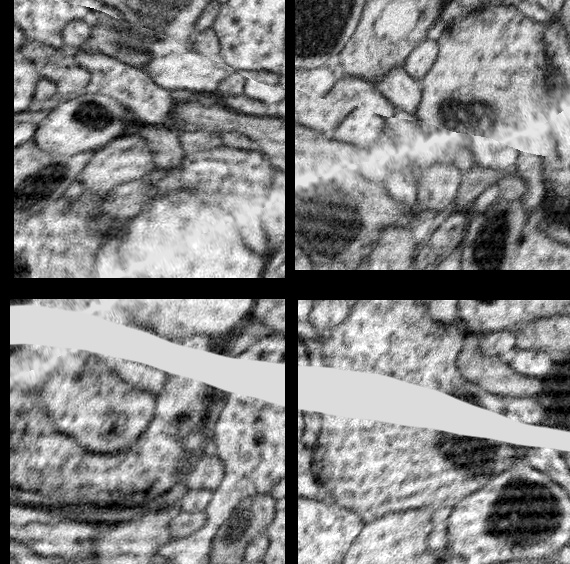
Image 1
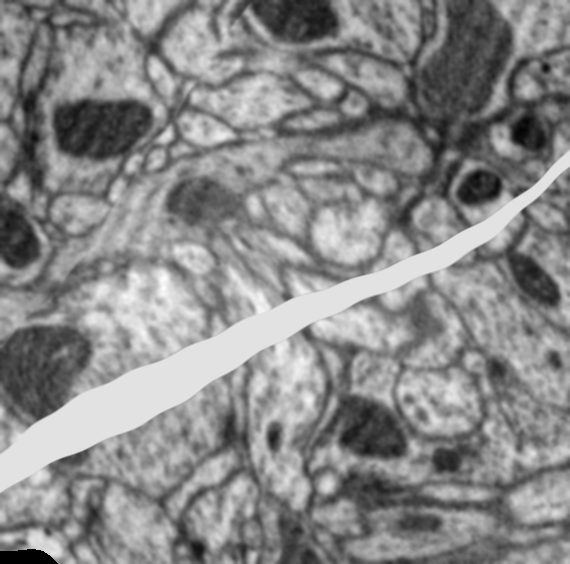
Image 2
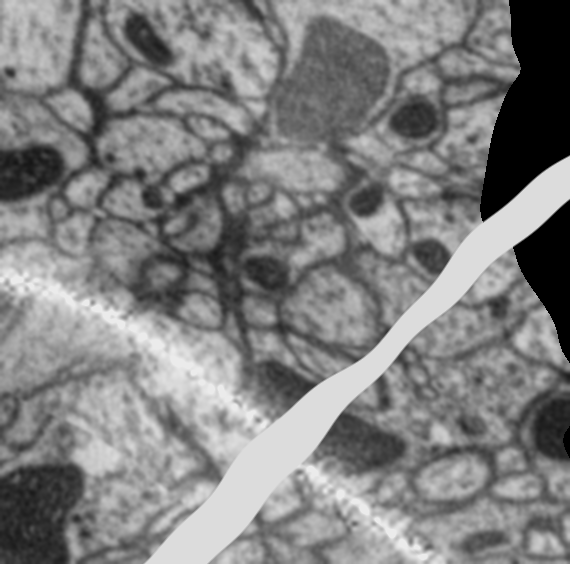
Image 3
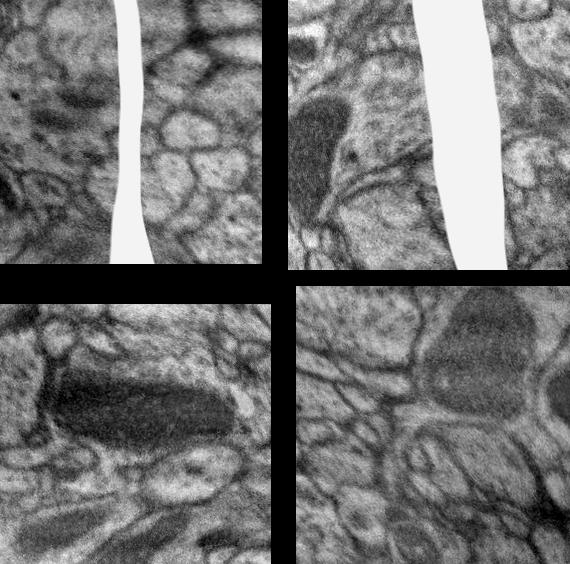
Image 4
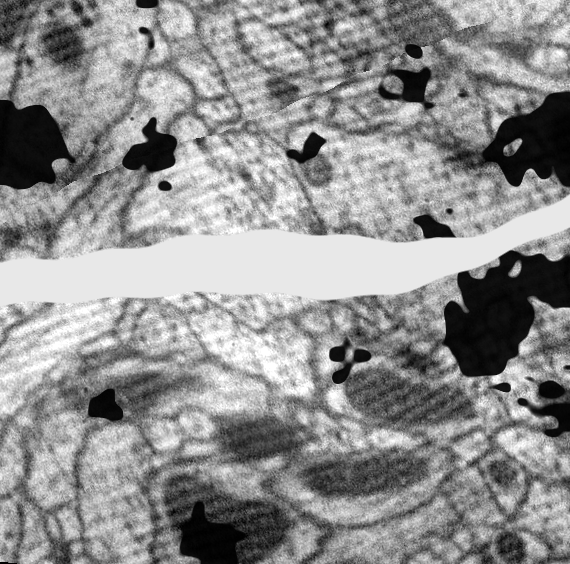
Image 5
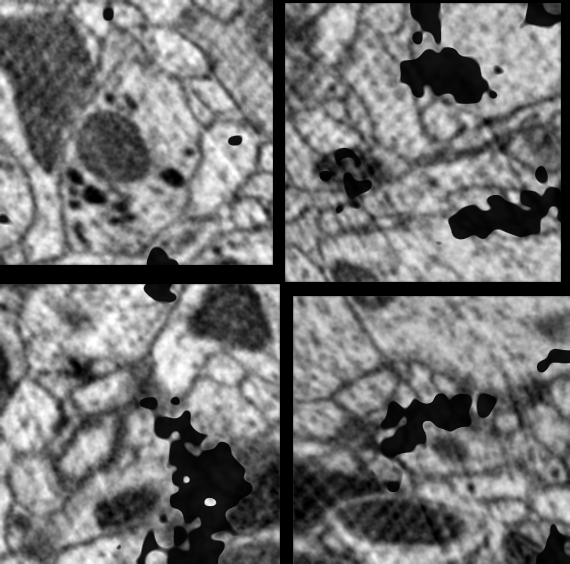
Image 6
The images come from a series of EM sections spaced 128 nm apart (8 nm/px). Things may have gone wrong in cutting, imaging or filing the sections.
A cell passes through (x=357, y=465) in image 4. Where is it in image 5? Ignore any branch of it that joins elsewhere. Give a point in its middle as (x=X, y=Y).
(x=261, y=94)

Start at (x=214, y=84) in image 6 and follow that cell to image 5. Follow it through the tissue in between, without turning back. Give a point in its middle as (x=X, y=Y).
(x=176, y=22)

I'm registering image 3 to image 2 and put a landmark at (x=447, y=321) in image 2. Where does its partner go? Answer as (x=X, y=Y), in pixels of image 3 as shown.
(x=342, y=306)

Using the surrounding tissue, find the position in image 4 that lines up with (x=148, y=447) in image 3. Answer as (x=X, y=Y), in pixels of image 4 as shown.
(x=530, y=95)

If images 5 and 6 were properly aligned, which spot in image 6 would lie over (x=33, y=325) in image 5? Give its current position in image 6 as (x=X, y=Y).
(x=82, y=427)

